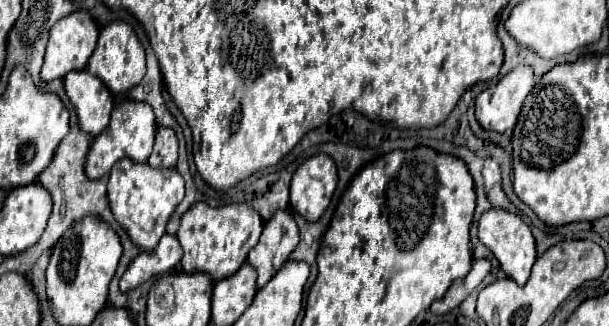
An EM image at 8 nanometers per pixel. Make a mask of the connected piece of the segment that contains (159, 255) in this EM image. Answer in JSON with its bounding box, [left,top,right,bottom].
[119,234,181,292]

